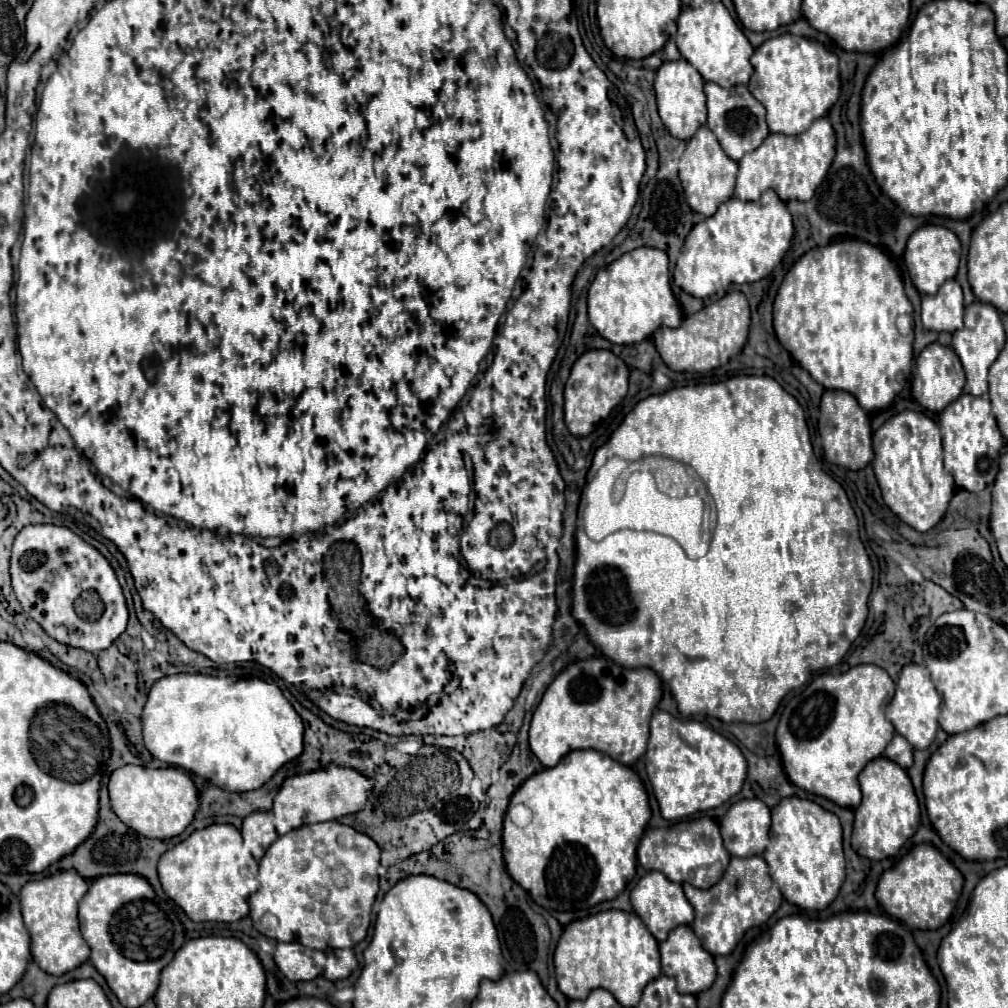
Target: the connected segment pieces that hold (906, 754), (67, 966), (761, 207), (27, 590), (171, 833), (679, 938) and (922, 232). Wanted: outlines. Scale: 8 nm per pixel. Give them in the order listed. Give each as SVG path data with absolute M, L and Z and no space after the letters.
M895 735L885 749L885 757L891 757L891 761L903 765L903 769L909 769L913 765L913 747L903 737Z
M63 871L45 881L29 881L21 893L21 913L31 933L33 961L51 975L63 975L89 959L89 945L79 933L77 905L87 893L89 883L77 871Z
M765 191L759 201L731 197L717 213L697 223L677 259L673 281L685 293L707 299L729 285L755 283L765 279L787 253L793 239L793 217L775 191Z
M27 525L21 529L11 553L11 581L23 611L63 645L99 653L127 627L129 611L113 567L67 527Z
M125 765L111 773L109 799L115 815L147 839L171 839L181 835L197 811L197 789L187 771L177 767L149 769Z
M681 925L675 931L671 931L669 937L663 943L659 943L659 951L661 951L661 971L663 971L663 975L677 979L679 993L697 995L697 993L701 993L701 991L705 991L713 985L713 981L715 981L715 961L713 961L711 953L707 953L701 947L701 941L695 937L691 927Z
M925 225L925 227L917 229L907 241L905 267L909 271L909 277L915 285L915 289L921 295L927 295L927 293L935 293L935 289L939 289L939 285L943 285L943 281L953 279L957 275L959 257L961 257L961 243L953 231L949 231L947 227Z

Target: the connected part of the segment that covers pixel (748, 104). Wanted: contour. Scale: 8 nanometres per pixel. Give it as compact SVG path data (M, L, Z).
M705 83L705 95L707 95L707 111L709 111L707 127L715 133L729 159L739 161L745 153L757 149L765 141L765 137L769 135L765 123L765 107L749 93L745 85L723 89L715 83Z

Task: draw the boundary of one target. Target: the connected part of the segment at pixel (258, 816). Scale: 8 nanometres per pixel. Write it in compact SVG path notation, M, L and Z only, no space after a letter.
M255 811L249 817L245 817L241 835L245 847L251 851L255 861L259 861L263 853L269 849L269 845L279 837L269 811Z

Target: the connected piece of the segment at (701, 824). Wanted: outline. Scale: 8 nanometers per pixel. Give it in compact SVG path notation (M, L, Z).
M709 817L679 821L667 829L647 829L637 847L637 861L647 871L661 871L673 883L689 883L697 889L711 889L723 877L729 859L719 825Z

